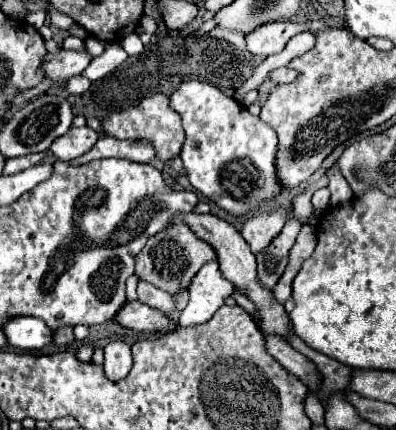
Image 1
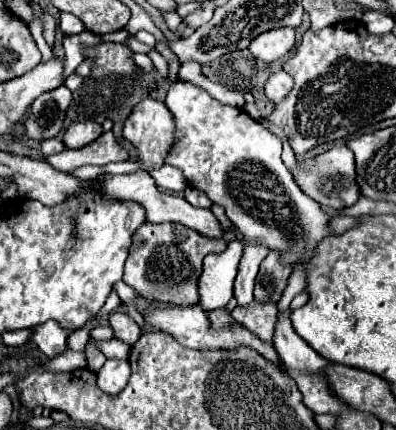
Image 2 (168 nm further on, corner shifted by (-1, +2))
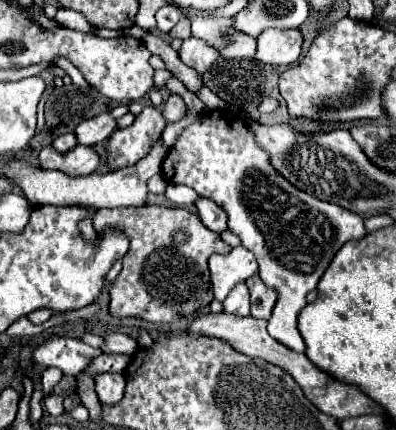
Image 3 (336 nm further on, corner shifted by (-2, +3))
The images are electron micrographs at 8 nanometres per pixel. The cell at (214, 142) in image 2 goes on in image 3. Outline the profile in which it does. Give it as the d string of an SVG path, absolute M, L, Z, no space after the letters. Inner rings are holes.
M206 110L202 112L192 124L188 124L182 134L178 136L176 144L170 148L164 164L162 174L170 184L184 184L194 188L200 196L206 196L214 200L218 206L222 206L228 214L228 228L240 236L242 246L248 248L260 266L260 278L276 288L280 292L278 302L272 310L272 318L268 320L268 334L284 344L286 348L304 354L306 346L304 340L296 328L298 312L306 306L306 294L314 290L328 268L334 254L352 238L364 236L364 222L362 216L356 212L344 210L336 204L322 202L318 198L312 198L292 186L270 162L270 154L258 146L254 132L250 126L228 112L222 110Z

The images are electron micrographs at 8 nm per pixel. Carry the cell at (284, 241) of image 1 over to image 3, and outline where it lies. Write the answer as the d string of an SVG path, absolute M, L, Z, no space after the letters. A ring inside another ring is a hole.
M254 274L252 278L248 278L246 284L250 288L250 298L252 298L252 316L268 320L276 306L278 292L270 286L264 286L264 282L260 280L260 274Z

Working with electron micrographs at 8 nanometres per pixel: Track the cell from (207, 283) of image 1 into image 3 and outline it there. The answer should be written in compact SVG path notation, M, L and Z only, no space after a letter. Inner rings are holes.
M236 246L228 254L212 254L208 264L210 264L212 292L218 302L224 302L224 298L228 298L230 290L238 282L244 282L258 272L254 254L244 246Z

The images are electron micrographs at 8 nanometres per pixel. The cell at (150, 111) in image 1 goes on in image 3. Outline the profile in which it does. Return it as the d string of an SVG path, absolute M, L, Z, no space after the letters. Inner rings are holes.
M144 106L144 110L136 116L132 126L116 130L110 136L106 146L106 160L110 164L110 170L132 166L138 160L142 160L160 140L166 124L168 122L158 108Z

